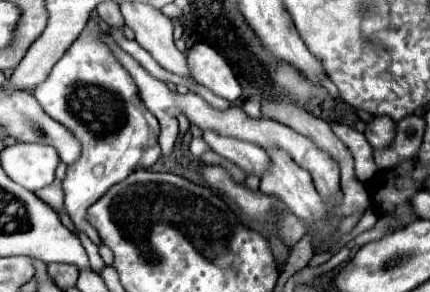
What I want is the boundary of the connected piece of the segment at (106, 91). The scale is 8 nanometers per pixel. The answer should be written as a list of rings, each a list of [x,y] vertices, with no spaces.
[[[87,23],[81,37],[55,63],[49,77],[37,85],[35,97],[49,117],[65,125],[81,143],[81,157],[67,167],[63,179],[65,209],[79,231],[85,231],[95,245],[101,239],[87,221],[87,209],[137,169],[149,169],[159,157],[159,121],[141,103],[131,75],[117,65],[113,53],[97,39],[99,25]]]

